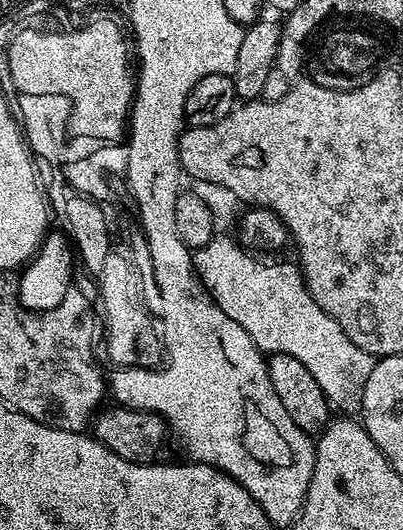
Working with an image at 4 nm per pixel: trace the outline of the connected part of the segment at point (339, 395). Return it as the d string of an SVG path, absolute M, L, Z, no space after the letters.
M217 233L211 241L207 241L207 245L193 251L193 264L197 275L208 289L215 305L219 305L219 309L223 309L223 313L227 313L231 321L243 325L243 329L247 329L247 337L251 337L251 341L255 341L255 345L263 353L286 355L295 357L295 361L303 361L311 377L315 377L319 389L323 389L330 408L337 410L338 407L341 410L338 412L349 417L356 416L361 409L363 389L367 385L367 377L371 377L375 357L359 349L359 345L355 345L355 341L351 341L351 337L347 337L347 333L339 329L339 321L335 321L335 317L319 309L315 297L311 297L307 289L305 278L301 276L300 266L296 262L264 263L261 260L264 258L250 253L234 236L233 239L229 235Z

